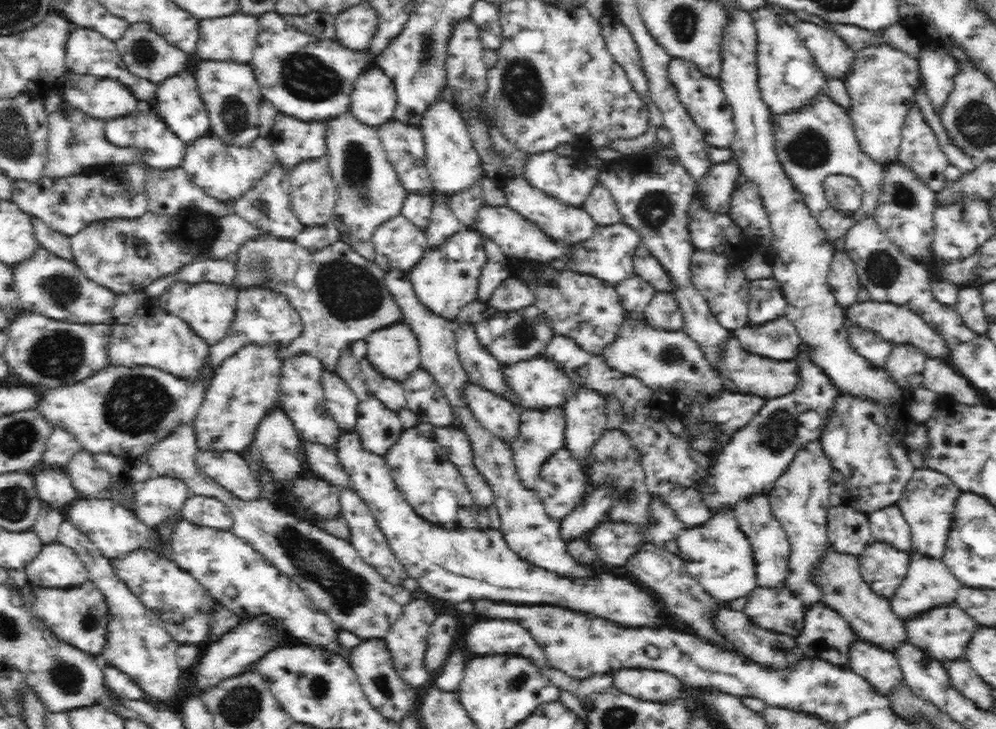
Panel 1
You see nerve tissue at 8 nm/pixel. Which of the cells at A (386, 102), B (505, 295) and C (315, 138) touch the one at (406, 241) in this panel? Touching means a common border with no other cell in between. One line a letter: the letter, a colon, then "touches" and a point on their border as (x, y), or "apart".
A: apart
B: apart
C: apart

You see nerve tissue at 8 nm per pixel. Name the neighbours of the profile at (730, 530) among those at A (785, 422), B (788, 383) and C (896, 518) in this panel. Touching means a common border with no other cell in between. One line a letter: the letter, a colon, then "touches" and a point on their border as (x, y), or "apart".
A: touches (722, 507)
B: apart
C: apart

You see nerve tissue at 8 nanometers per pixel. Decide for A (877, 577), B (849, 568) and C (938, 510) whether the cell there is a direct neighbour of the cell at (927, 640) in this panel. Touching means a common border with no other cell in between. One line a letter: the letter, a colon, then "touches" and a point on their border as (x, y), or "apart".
A: apart
B: touches (907, 632)
C: apart

